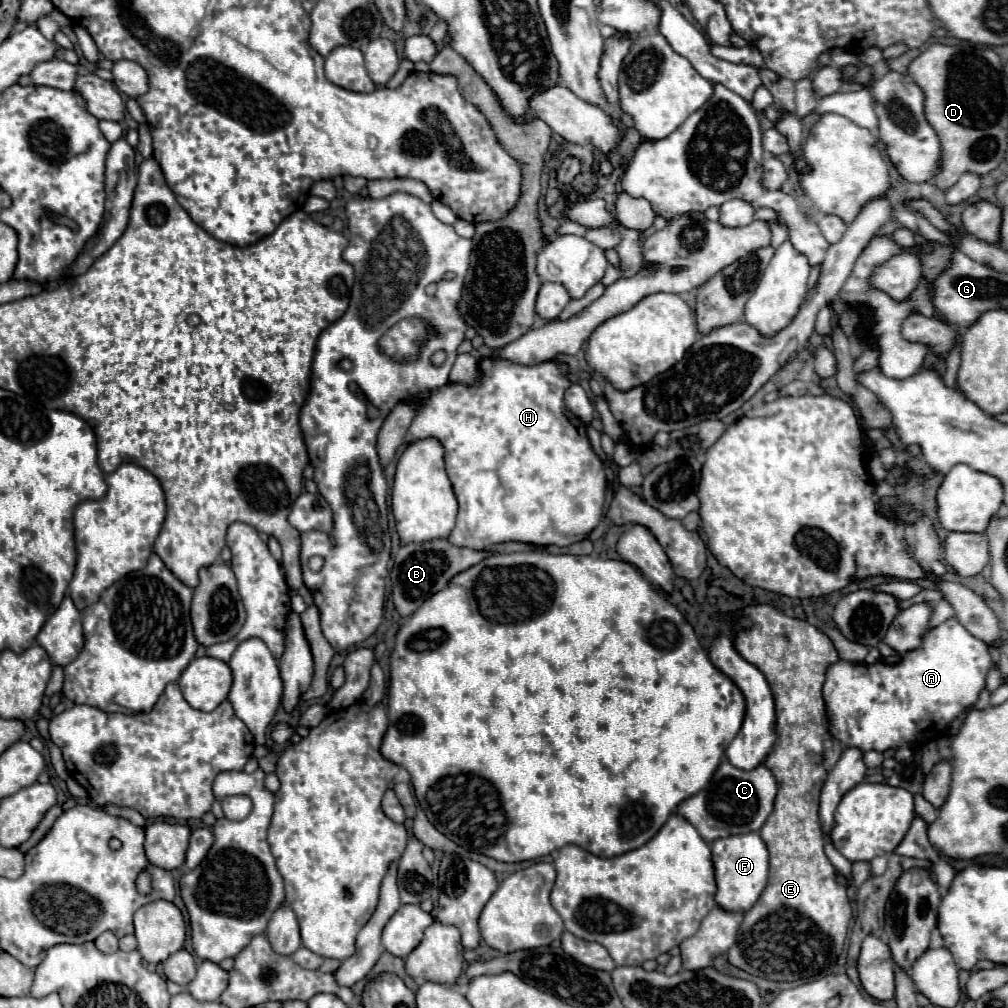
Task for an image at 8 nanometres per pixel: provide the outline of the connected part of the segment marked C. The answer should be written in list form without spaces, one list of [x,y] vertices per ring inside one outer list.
[[[723,760],[707,784],[709,788],[697,792],[695,796],[681,802],[677,812],[685,816],[701,834],[703,840],[713,842],[717,838],[727,838],[731,834],[757,832],[773,810],[773,800],[777,794],[777,782],[771,770],[759,764],[753,770],[735,768],[729,760]]]

